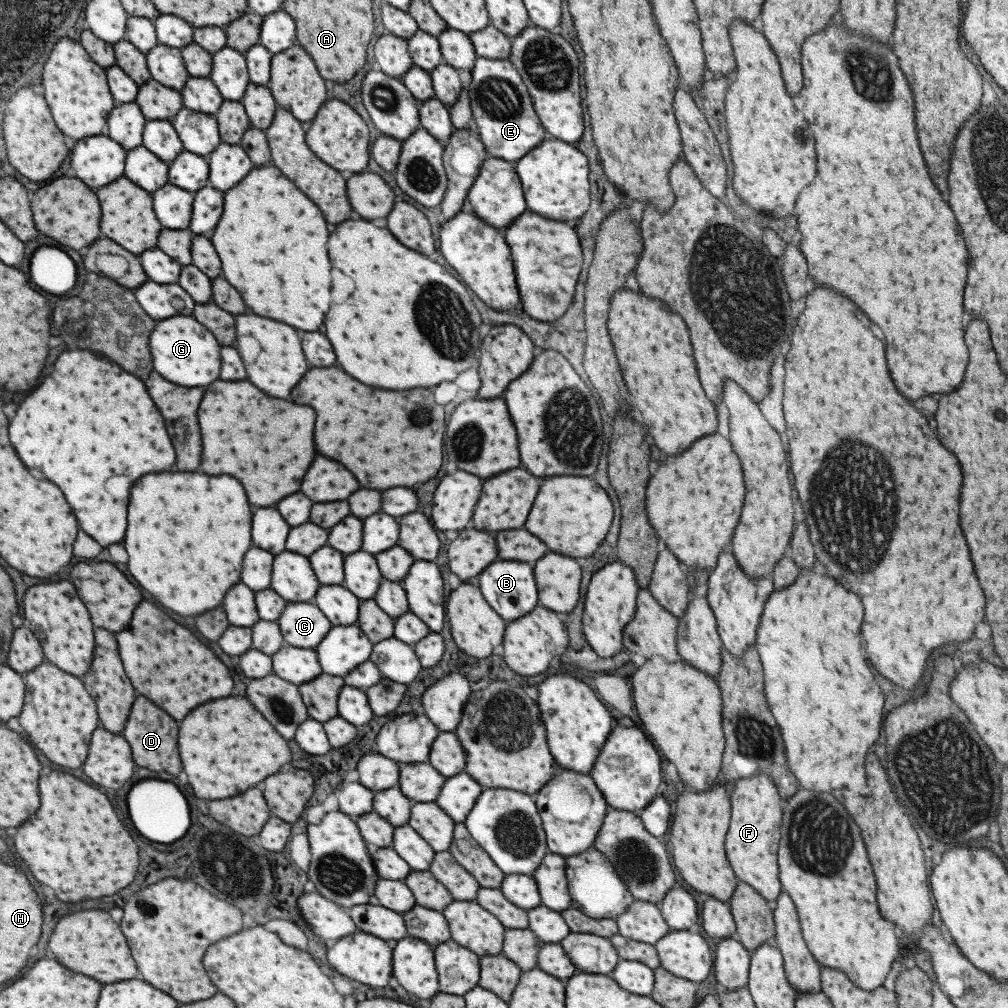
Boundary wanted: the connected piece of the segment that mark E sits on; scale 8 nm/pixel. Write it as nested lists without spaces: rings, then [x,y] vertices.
[[[476,57],[470,73],[467,98],[477,127],[476,132],[488,157],[513,162],[521,159],[526,152],[548,137],[533,110],[526,86],[508,59]]]

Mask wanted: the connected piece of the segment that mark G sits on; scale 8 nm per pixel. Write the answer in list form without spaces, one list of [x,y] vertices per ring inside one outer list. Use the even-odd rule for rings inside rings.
[[[177,315],[170,316],[169,320],[159,320],[149,334],[149,354],[153,370],[179,386],[203,386],[213,382],[219,374],[219,344],[192,316]]]

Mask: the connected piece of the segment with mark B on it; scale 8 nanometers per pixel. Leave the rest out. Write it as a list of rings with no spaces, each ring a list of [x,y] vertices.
[[[501,560],[501,562],[491,562],[479,576],[477,584],[481,596],[485,602],[497,612],[503,620],[515,620],[523,614],[527,614],[535,604],[537,604],[537,590],[531,574],[531,566],[525,562],[511,562],[511,560]]]

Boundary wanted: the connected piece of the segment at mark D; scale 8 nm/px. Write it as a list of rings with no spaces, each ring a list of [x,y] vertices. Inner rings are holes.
[[[139,696],[129,709],[127,722],[123,726],[123,738],[131,746],[131,757],[137,766],[155,770],[155,772],[169,772],[169,774],[179,774],[181,772],[181,762],[177,756],[177,724],[159,708],[155,708],[147,698]]]

